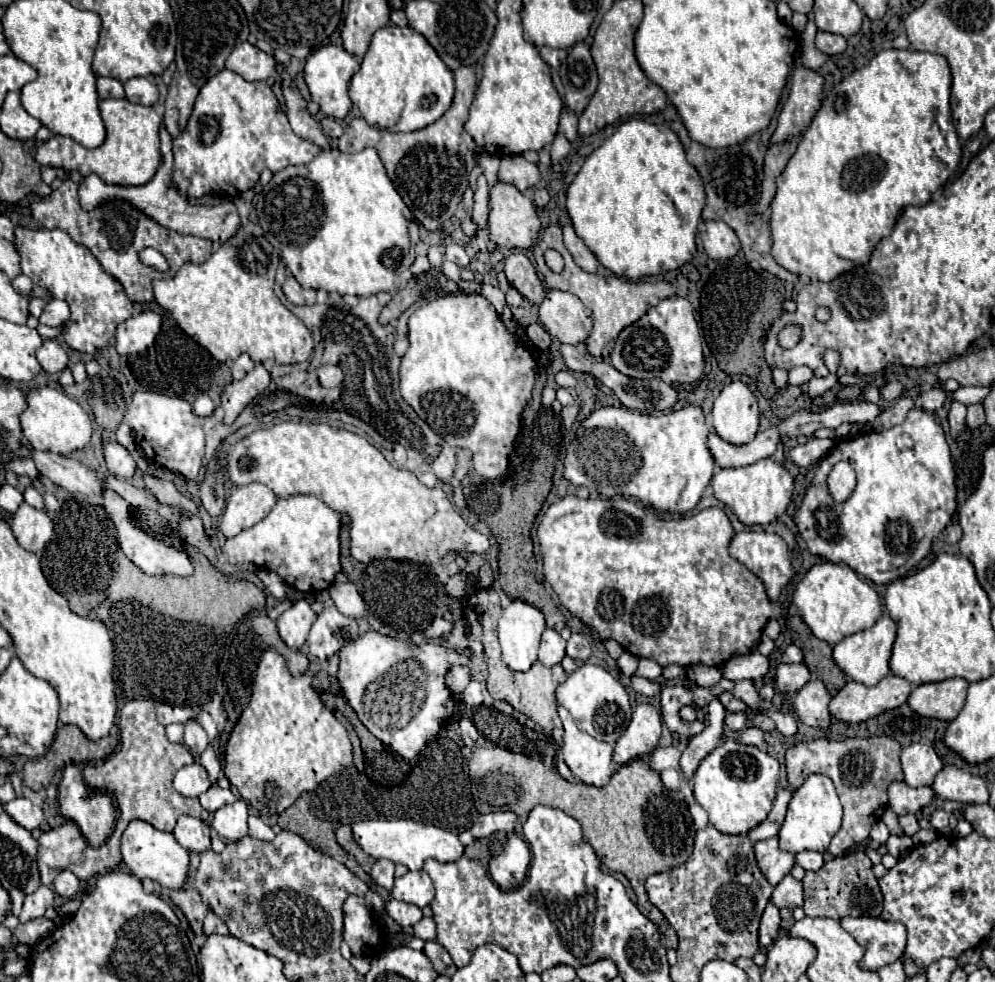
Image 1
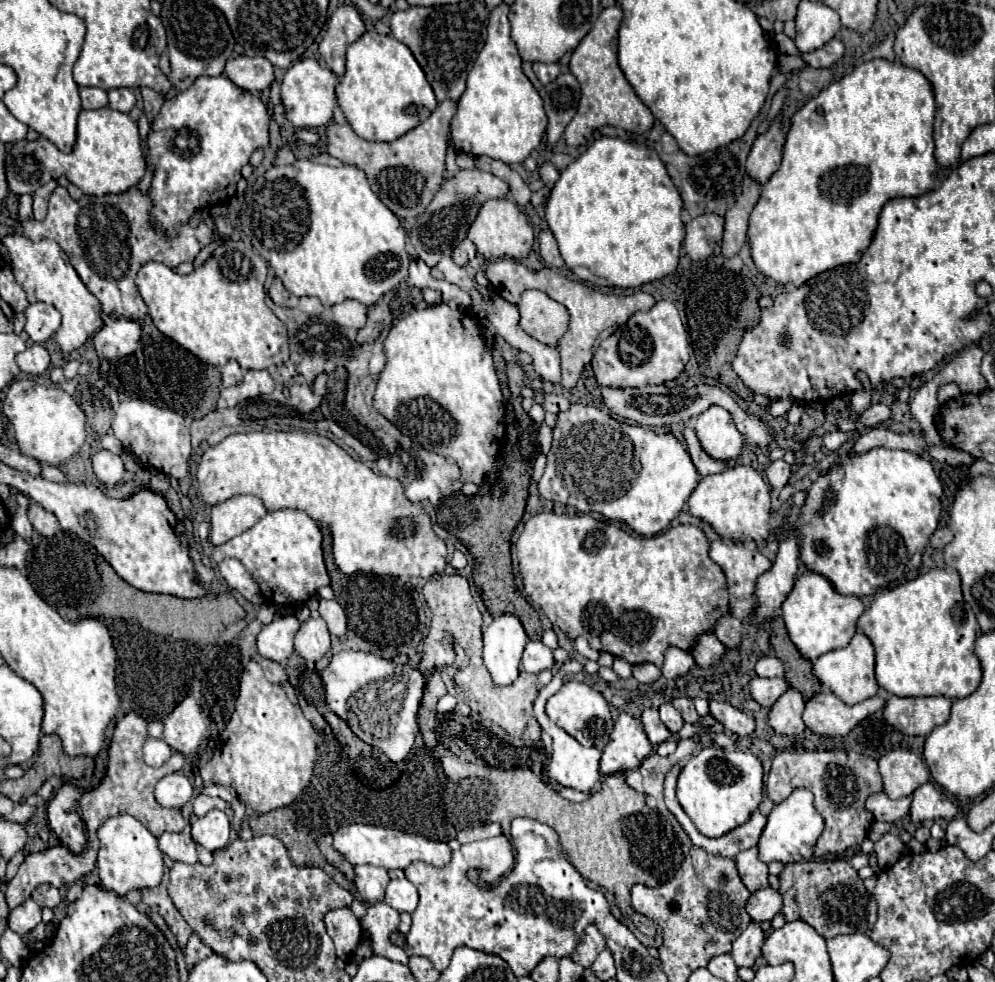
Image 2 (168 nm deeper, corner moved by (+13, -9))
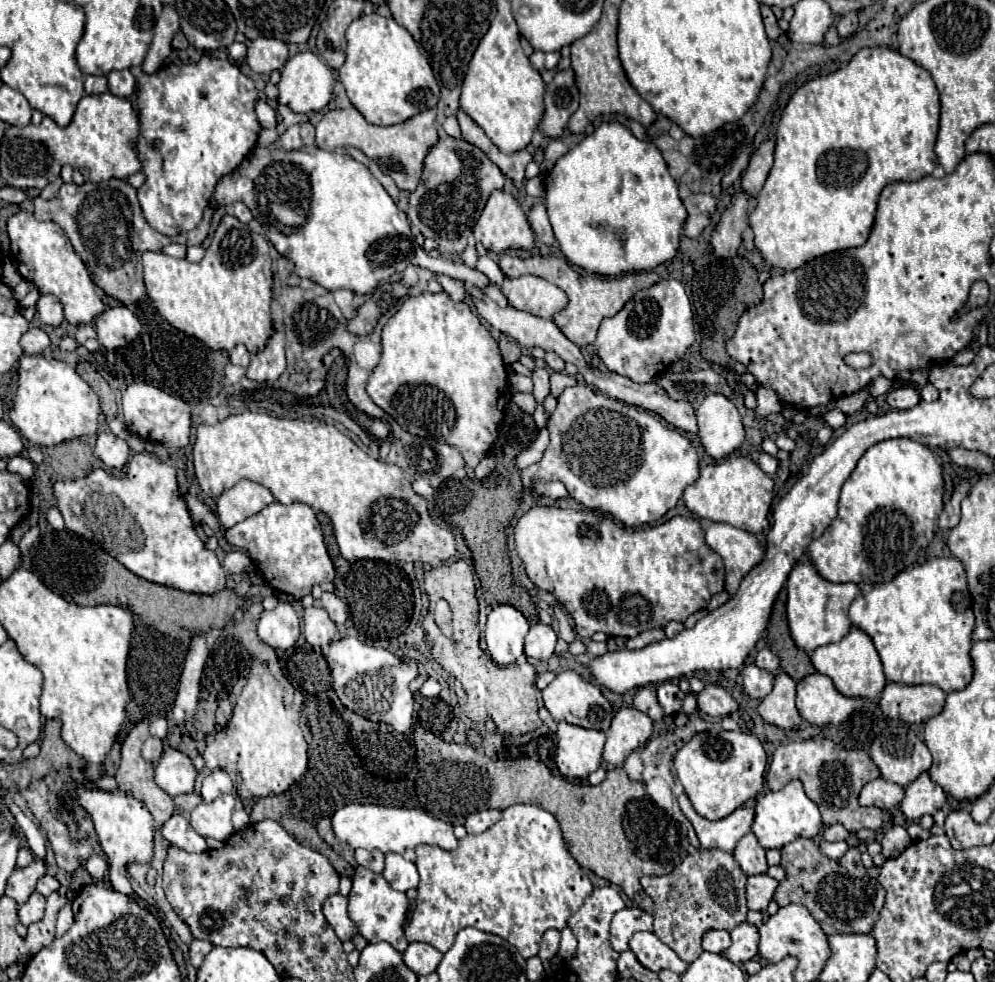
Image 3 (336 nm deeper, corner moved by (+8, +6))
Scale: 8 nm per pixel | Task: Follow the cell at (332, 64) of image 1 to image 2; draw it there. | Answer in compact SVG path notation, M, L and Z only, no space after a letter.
M314 58L298 60L294 66L290 66L282 80L282 104L286 106L288 120L298 128L320 128L326 126L332 120L332 112L336 108L336 94L334 88L338 84L338 76L326 68L320 66Z

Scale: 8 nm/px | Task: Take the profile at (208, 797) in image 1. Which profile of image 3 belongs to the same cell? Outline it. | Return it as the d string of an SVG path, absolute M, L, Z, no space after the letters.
M215 769L203 779L201 797L203 797L203 801L213 801L223 793L233 793L233 781L227 771Z

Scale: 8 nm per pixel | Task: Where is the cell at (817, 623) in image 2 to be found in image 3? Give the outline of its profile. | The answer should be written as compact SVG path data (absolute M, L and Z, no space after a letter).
M797 563L787 579L787 621L795 645L811 653L821 645L843 639L851 631L847 609L857 595L859 587L855 583L831 583L823 579L811 563Z

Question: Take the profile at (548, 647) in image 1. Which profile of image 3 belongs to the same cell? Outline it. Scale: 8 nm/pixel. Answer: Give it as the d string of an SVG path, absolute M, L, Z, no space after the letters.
M537 623L525 637L525 655L533 659L549 659L557 643L557 633L551 625Z

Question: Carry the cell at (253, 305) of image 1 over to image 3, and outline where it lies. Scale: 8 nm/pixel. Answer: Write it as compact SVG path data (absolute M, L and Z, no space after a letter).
M227 213L199 263L175 259L165 253L143 253L143 279L147 295L167 323L197 337L207 347L231 351L233 345L243 343L249 353L259 353L273 335L273 273L269 251L271 245L263 235L253 233L245 223Z

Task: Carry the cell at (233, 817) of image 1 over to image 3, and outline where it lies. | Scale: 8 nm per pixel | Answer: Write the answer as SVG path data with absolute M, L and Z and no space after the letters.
M221 795L211 803L201 803L191 811L191 827L203 835L213 837L217 841L227 841L233 835L233 815L235 797L233 795Z

